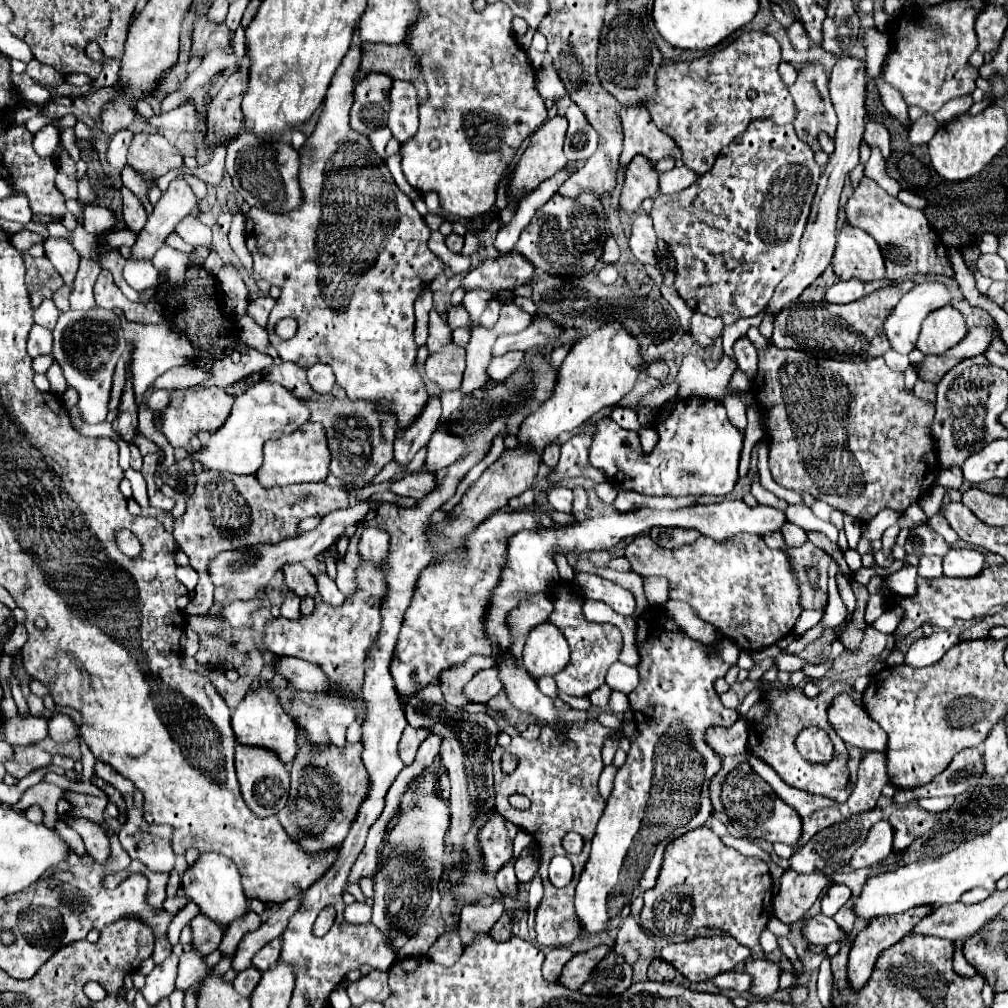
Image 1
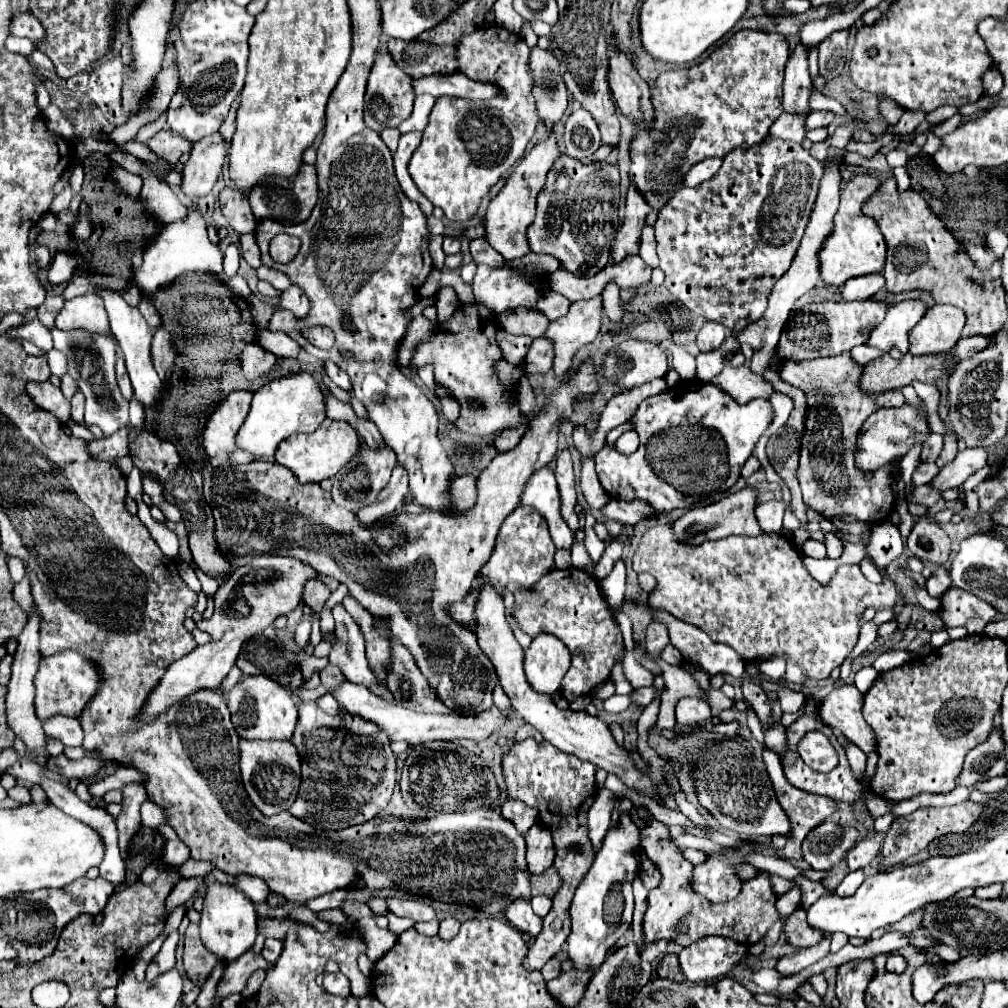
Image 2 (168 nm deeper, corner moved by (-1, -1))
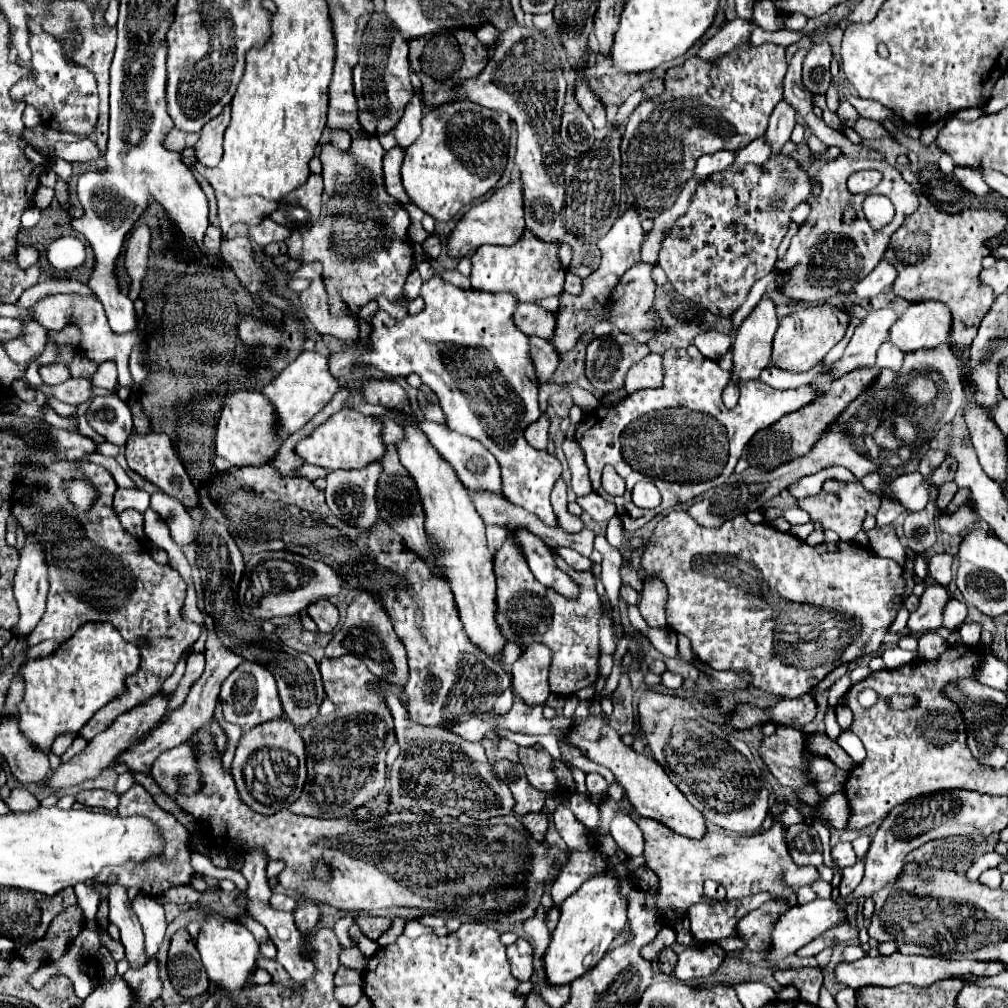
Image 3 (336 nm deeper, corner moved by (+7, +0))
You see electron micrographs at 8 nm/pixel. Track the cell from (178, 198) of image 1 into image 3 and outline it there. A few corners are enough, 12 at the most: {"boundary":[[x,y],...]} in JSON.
{"boundary":[[230,105],[204,125],[196,157],[206,167],[222,159],[222,139],[230,121]]}

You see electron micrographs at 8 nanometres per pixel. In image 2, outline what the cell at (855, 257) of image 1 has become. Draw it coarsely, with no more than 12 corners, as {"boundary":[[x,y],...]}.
{"boundary":[[854,176],[840,194],[834,232],[820,252],[820,278],[882,272],[886,244],[862,204],[878,190]]}

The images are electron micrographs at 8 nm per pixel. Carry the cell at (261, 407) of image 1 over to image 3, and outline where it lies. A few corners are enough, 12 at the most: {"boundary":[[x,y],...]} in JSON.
{"boundary":[[304,351],[262,393],[280,437],[338,391],[328,355]]}

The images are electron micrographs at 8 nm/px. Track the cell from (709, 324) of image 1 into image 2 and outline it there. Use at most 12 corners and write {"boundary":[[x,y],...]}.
{"boundary":[[706,322],[696,338],[702,352],[720,348],[726,328]]}

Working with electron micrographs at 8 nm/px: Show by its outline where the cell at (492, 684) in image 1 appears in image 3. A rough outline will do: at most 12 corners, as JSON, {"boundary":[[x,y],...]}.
{"boundary":[[504,691],[494,703],[492,711],[502,715],[512,707],[512,691]]}

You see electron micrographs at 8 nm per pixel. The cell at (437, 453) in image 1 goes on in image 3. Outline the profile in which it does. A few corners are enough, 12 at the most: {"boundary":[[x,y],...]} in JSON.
{"boundary":[[546,413],[526,429],[532,447],[546,449],[550,419]]}

